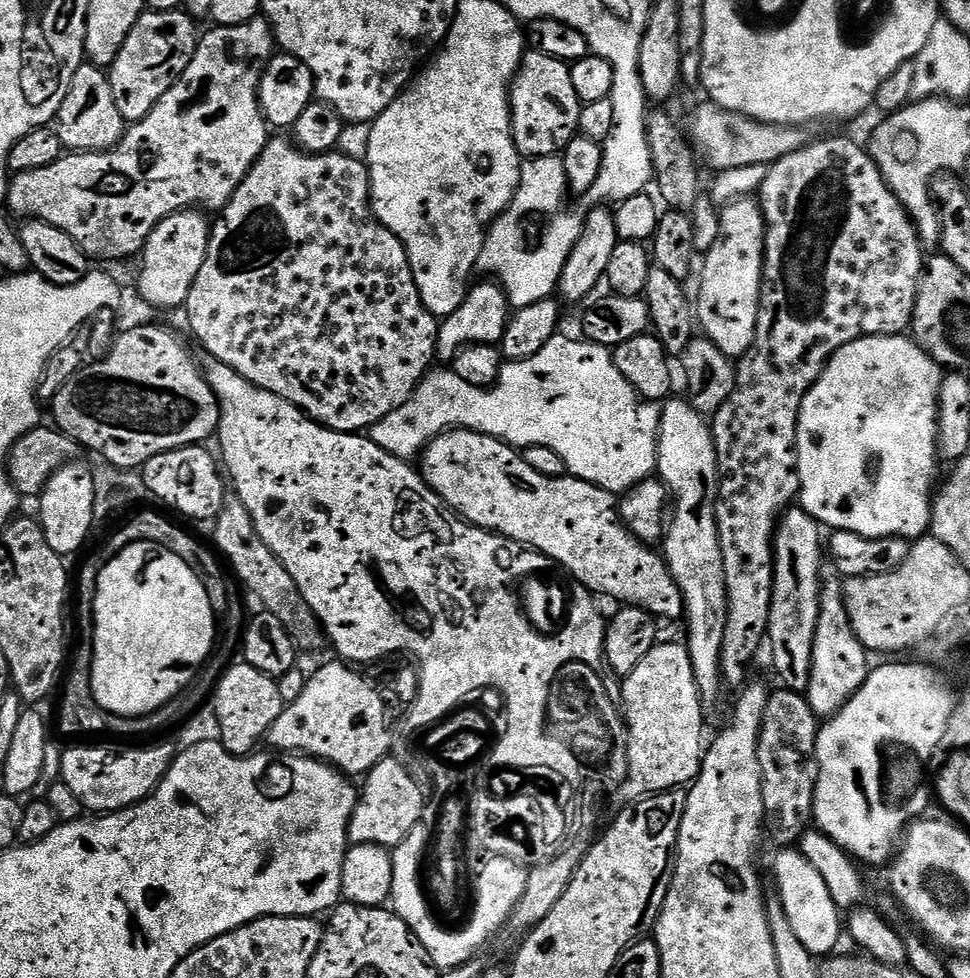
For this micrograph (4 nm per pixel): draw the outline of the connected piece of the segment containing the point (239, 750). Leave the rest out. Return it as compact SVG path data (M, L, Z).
M237 662L217 682L216 724L220 727L218 739L227 752L235 756L246 756L261 747L262 741L286 707L276 682L277 677L267 676L262 670L243 662Z

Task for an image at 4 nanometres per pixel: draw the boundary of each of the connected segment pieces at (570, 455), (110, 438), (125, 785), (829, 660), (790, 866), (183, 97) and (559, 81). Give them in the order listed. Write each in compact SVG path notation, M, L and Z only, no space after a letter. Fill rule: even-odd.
M557 334L534 354L534 358L507 361L491 388L470 386L470 382L462 382L462 378L450 370L436 371L429 371L405 404L386 414L386 418L370 429L371 440L399 460L415 461L434 437L454 428L465 428L503 440L517 450L546 446L566 462L571 475L613 494L621 491L620 476L641 472L641 477L648 478L656 472L661 405L638 395L634 386L622 378L622 370L618 370L612 360L612 352L601 344L592 344L583 338L571 340L564 334Z
M144 324L141 328L132 328L129 332L124 332L120 336L120 341L117 344L113 343L109 347L107 353L88 365L87 368L81 368L79 372L66 381L62 386L62 390L58 390L58 394L50 402L52 408L52 416L54 419L55 427L60 431L65 432L70 438L74 438L80 443L81 449L92 452L97 452L100 455L101 461L113 464L119 468L130 468L133 470L143 469L144 463L150 458L154 458L163 452L169 452L175 448L184 448L188 444L203 445L204 440L208 440L217 435L220 427L220 403L214 394L214 390L206 382L201 365L196 364L194 357L188 353L188 348L171 332L168 328L155 328L152 324Z
M152 744L149 748L128 748L125 752L115 752L112 748L68 748L63 749L59 779L74 795L84 803L92 814L121 812L139 800L146 800L160 785L160 779L168 773L174 759L174 748L168 744Z
M831 566L820 570L820 609L818 626L814 630L812 665L808 679L808 705L818 718L831 718L846 706L846 702L866 682L870 671L870 653L854 634L844 607L844 580Z
M780 850L772 864L772 876L776 879L775 891L780 897L786 918L790 918L790 927L798 937L798 942L810 950L817 958L828 958L837 951L842 940L842 910L830 898L826 882L822 882L818 870L806 862L799 850Z
M264 18L242 22L233 28L212 26L209 29L205 36L203 33L199 37L194 58L186 66L184 73L176 79L174 86L170 86L170 90L166 90L166 94L162 94L162 98L153 106L150 114L146 114L146 118L135 121L125 131L124 137L114 147L106 152L64 154L50 166L42 166L42 170L26 170L15 173L8 182L7 211L13 217L16 215L20 216L19 218L41 220L66 234L70 234L70 238L74 238L74 242L78 242L78 246L90 258L96 259L97 256L100 260L120 260L123 256L134 255L135 252L137 255L143 249L148 235L154 230L154 226L158 226L158 222L165 220L170 214L185 210L209 210L208 208L222 210L225 208L232 200L232 195L238 190L238 186L246 178L246 174L251 168L255 168L262 150L268 145L270 139L270 125L264 119L264 112L260 108L260 79L264 77L264 68L274 55L274 37L272 25Z
M535 50L525 51L510 85L508 107L512 111L512 137L521 157L563 153L568 143L578 135L582 105L574 91L569 65L558 58L550 58Z

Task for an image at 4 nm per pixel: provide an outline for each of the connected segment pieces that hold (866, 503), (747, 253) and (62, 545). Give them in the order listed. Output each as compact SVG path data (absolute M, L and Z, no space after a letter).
M907 335L898 336L864 336L860 340L842 346L828 360L824 372L815 382L800 407L798 414L798 430L796 431L796 469L800 475L799 507L810 513L816 523L828 530L841 532L850 530L854 534L862 534L866 538L886 538L887 536L903 536L912 542L925 535L932 523L932 502L936 480L936 464L938 465L938 401L940 386L944 383L945 373L935 358L928 355L915 339Z
M755 199L736 200L733 204L723 205L720 216L720 229L716 232L716 241L708 248L708 257L704 260L704 269L700 272L700 293L695 293L694 307L701 333L722 354L733 358L744 356L750 350L756 333L758 310L760 309L760 287L764 277L764 213Z
M73 462L58 470L44 487L38 497L40 513L38 519L44 527L46 542L55 552L62 557L71 557L71 552L76 552L88 540L88 531L94 528L94 478L89 465Z

